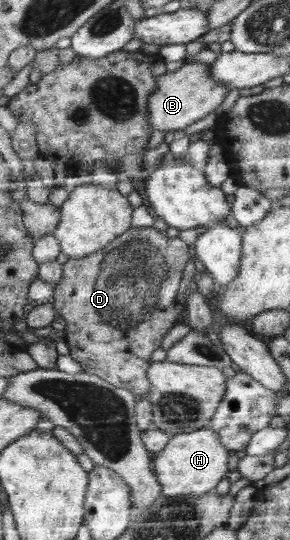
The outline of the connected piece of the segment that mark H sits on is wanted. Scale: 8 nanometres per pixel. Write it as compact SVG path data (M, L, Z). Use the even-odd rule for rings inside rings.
M208 427L172 436L162 451L153 454L152 459L152 469L162 486L161 495L176 497L194 494L200 497L210 493L228 471L226 448L217 432Z

